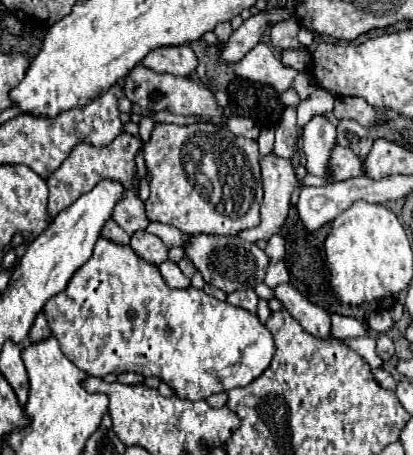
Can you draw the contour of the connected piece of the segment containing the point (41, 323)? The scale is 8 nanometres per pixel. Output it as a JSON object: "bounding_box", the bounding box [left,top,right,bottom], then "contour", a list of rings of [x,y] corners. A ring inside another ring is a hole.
{"bounding_box":[29,313,51,341],"contour":[[[39,313],[35,323],[33,323],[33,327],[31,327],[31,331],[29,331],[29,339],[31,341],[41,341],[41,339],[45,339],[49,335],[51,335],[51,329],[47,325],[47,319],[45,319],[43,313]]]}

